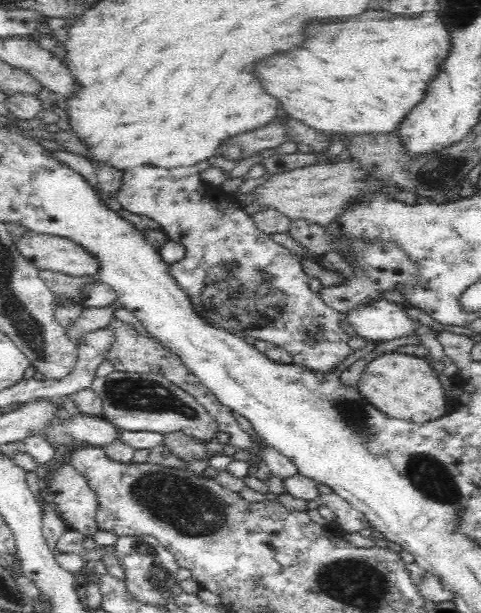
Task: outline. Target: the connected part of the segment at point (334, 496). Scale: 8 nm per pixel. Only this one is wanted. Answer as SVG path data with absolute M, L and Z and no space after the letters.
M332 491L330 494L322 494L322 492L319 492L317 500L322 506L326 506L326 508L330 508L334 512L335 523L338 528L348 533L358 533L361 529L370 527L366 515L357 508L352 507L338 493Z

